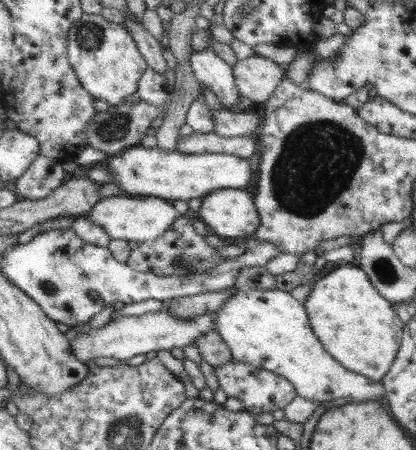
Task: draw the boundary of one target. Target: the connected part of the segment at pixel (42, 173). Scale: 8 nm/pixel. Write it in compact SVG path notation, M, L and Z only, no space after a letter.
M40 155L17 182L18 192L29 200L51 196L65 182L65 168L58 159Z

